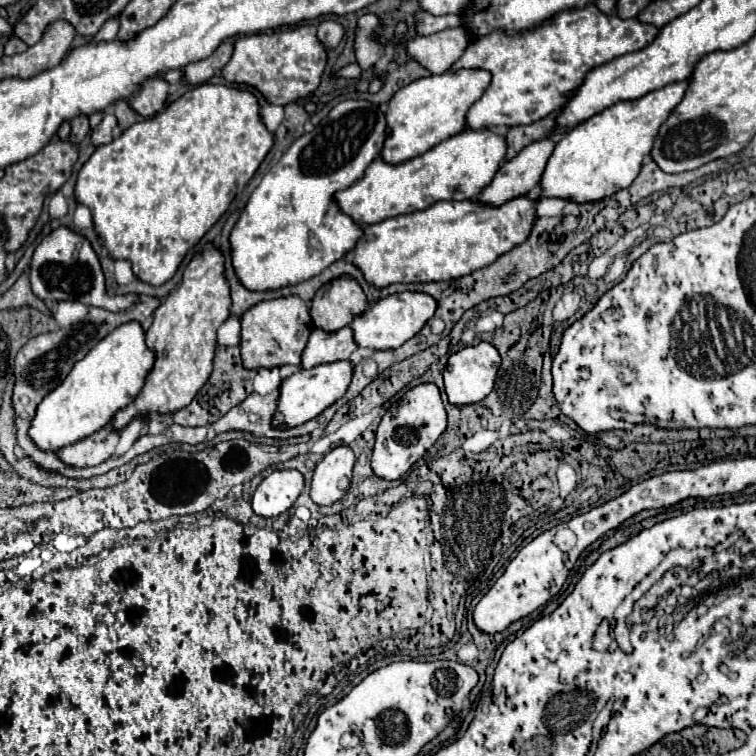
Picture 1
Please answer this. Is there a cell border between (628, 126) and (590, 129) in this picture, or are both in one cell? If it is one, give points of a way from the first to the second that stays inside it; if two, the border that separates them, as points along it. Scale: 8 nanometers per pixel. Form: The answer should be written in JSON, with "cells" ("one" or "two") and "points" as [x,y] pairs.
{"cells":"one","points":[[609,128]]}

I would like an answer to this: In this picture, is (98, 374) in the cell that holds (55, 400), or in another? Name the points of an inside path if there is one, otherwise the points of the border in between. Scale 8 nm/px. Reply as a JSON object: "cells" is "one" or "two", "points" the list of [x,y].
{"cells":"one","points":[[71,393]]}

